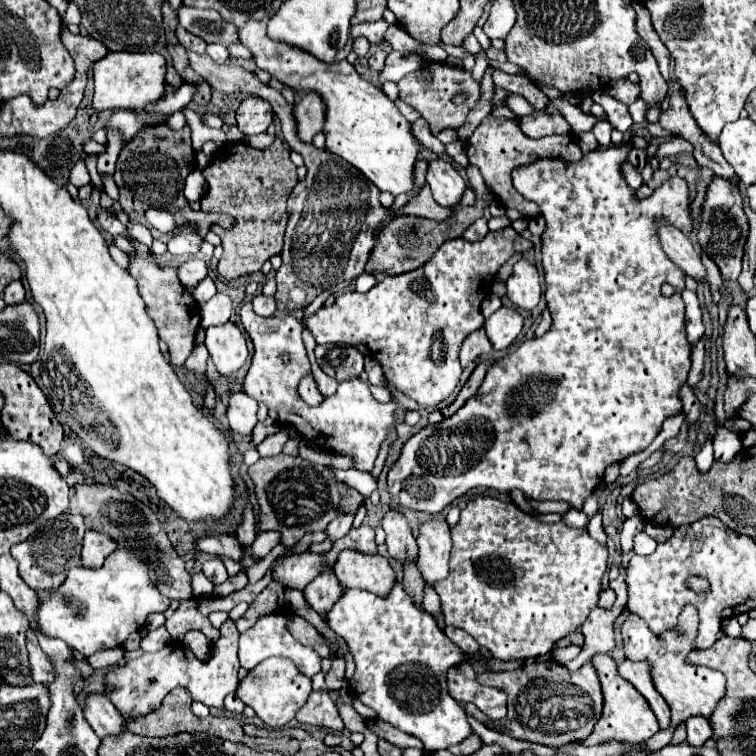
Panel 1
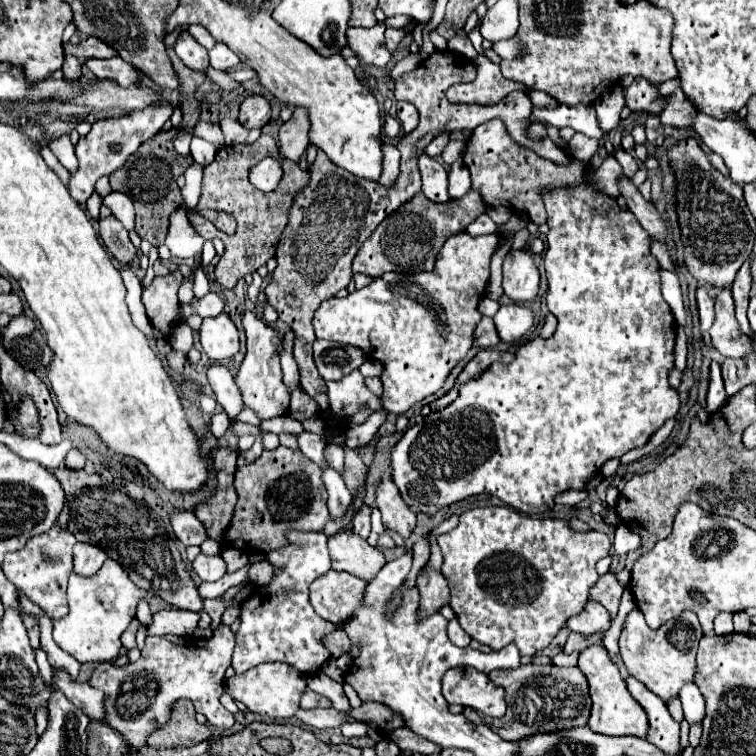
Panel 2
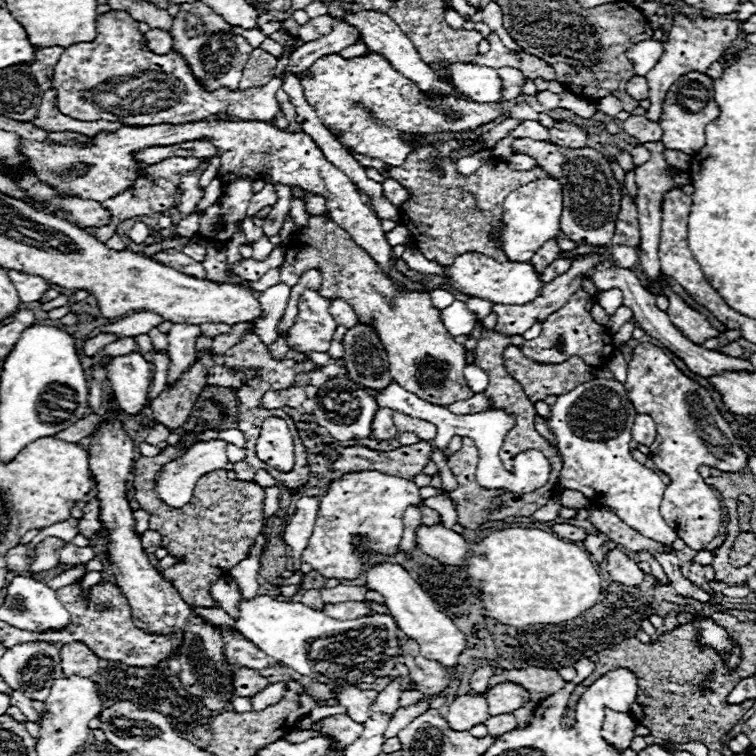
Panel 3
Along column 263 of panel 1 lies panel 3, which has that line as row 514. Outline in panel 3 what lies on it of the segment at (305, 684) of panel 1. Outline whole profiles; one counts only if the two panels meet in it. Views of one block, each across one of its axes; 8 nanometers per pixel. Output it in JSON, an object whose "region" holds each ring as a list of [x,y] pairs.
{"region":[[[650,342],[638,344],[628,362],[628,380],[624,386],[636,412],[650,414],[658,428],[656,442],[652,442],[648,456],[654,460],[656,468],[672,480],[664,492],[660,514],[690,548],[700,550],[718,534],[722,508],[714,498],[714,490],[700,478],[698,466],[708,464],[720,472],[732,472],[736,466],[732,458],[744,458],[746,468],[748,456],[738,446],[734,432],[720,416],[712,396],[684,376],[662,348]]]}

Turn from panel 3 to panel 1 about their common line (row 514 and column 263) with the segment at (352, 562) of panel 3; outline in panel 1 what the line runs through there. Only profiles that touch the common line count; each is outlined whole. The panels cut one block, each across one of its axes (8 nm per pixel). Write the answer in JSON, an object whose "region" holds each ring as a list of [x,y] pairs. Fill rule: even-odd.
{"region":[[[246,302],[242,306],[240,318],[256,348],[252,366],[244,380],[244,392],[256,402],[264,402],[270,410],[270,418],[274,422],[280,422],[278,426],[294,426],[308,442],[326,450],[334,450],[342,456],[350,456],[356,470],[370,472],[374,468],[382,442],[388,440],[392,428],[398,428],[396,402],[382,404],[374,400],[368,384],[354,378],[350,382],[342,382],[336,394],[326,396],[320,406],[308,406],[296,390],[300,378],[311,371],[306,348],[302,344],[302,320],[294,316],[262,318],[252,310],[252,302]],[[284,352],[288,352],[292,358],[288,364],[284,364],[280,358]]]}

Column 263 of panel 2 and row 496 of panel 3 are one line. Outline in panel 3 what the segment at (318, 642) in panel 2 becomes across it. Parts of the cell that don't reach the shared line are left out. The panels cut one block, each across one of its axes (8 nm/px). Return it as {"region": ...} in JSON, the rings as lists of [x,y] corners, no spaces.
{"region":[[[594,378],[576,386],[568,394],[558,396],[558,402],[550,406],[552,418],[548,428],[556,434],[560,454],[564,458],[564,470],[568,470],[568,488],[580,490],[586,498],[602,496],[602,506],[612,508],[628,526],[642,532],[660,544],[672,544],[676,532],[660,516],[660,504],[666,484],[660,476],[636,462],[630,454],[632,422],[636,410],[628,400],[622,382]]]}

